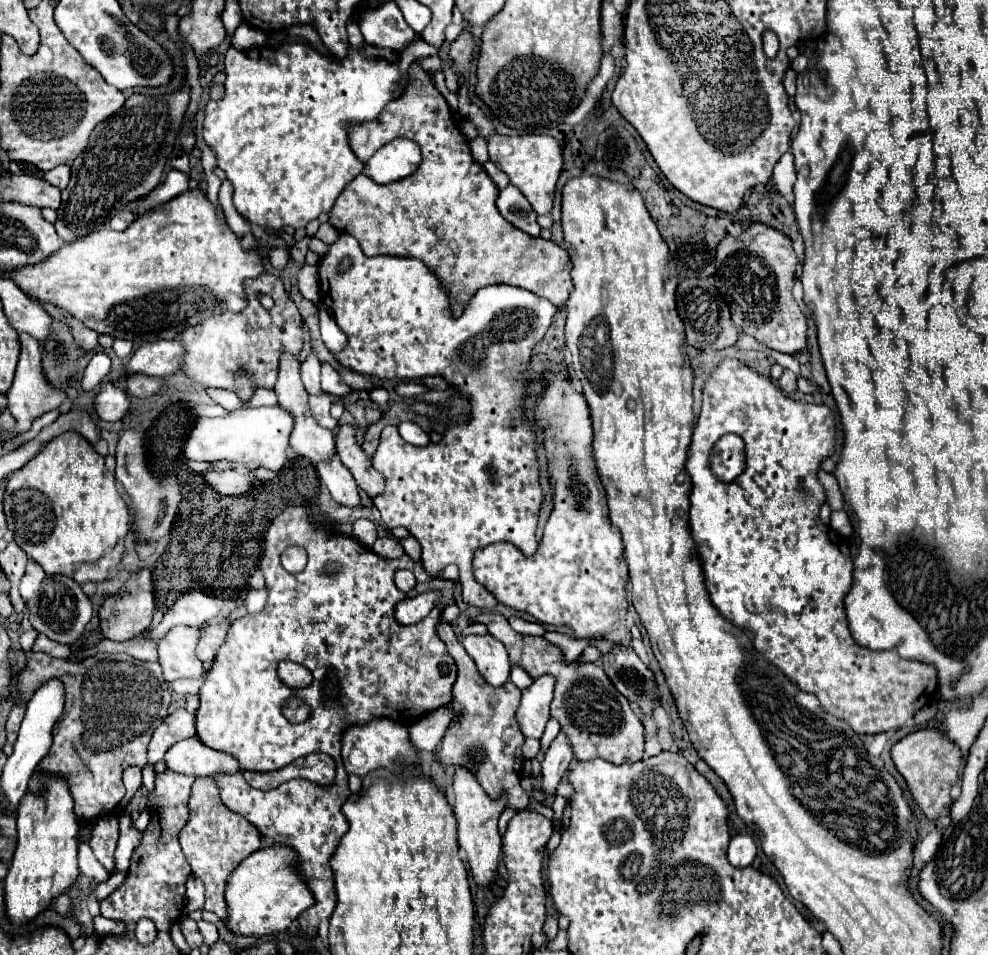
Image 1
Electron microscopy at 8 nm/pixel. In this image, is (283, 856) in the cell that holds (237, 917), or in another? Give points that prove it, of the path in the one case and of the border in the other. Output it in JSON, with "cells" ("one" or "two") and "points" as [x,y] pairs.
{"cells":"one","points":[[250,896],[280,859]]}

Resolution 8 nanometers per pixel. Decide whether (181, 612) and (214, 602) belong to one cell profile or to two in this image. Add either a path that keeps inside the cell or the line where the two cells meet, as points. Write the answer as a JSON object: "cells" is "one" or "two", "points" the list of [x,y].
{"cells":"one","points":[[198,609]]}

